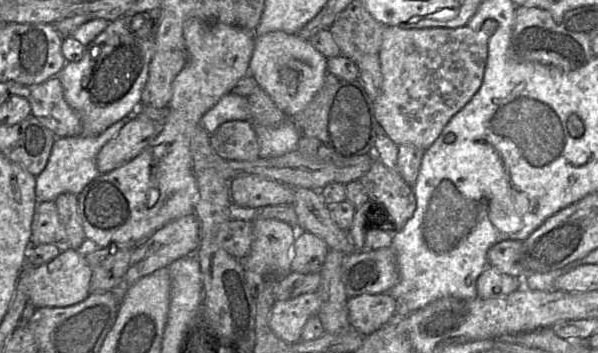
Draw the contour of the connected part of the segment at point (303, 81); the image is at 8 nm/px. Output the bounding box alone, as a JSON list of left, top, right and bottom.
[249,31,327,116]

